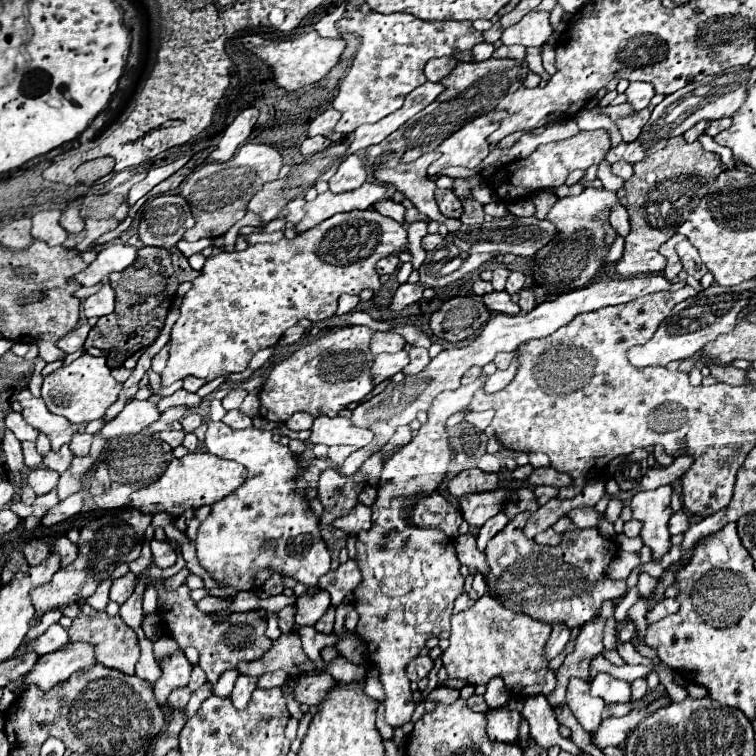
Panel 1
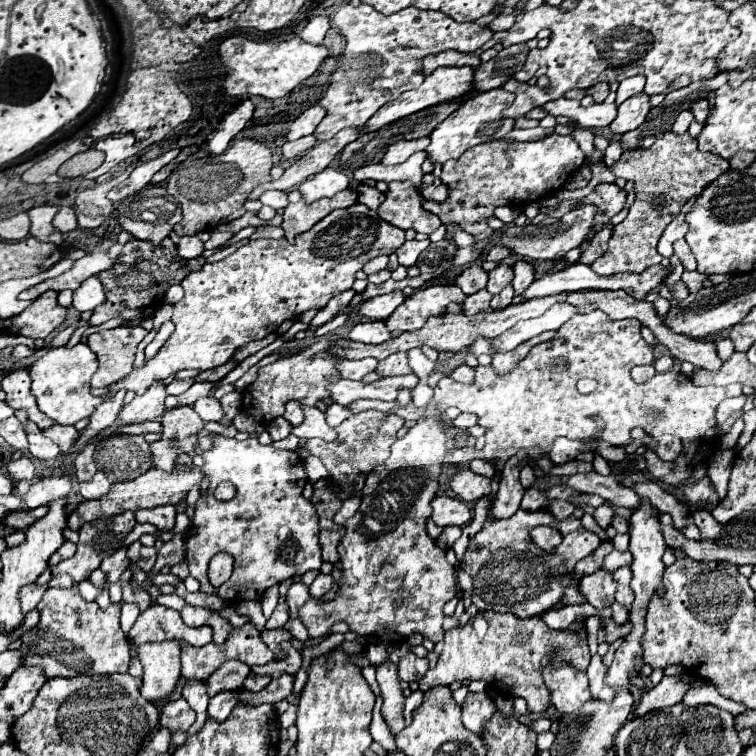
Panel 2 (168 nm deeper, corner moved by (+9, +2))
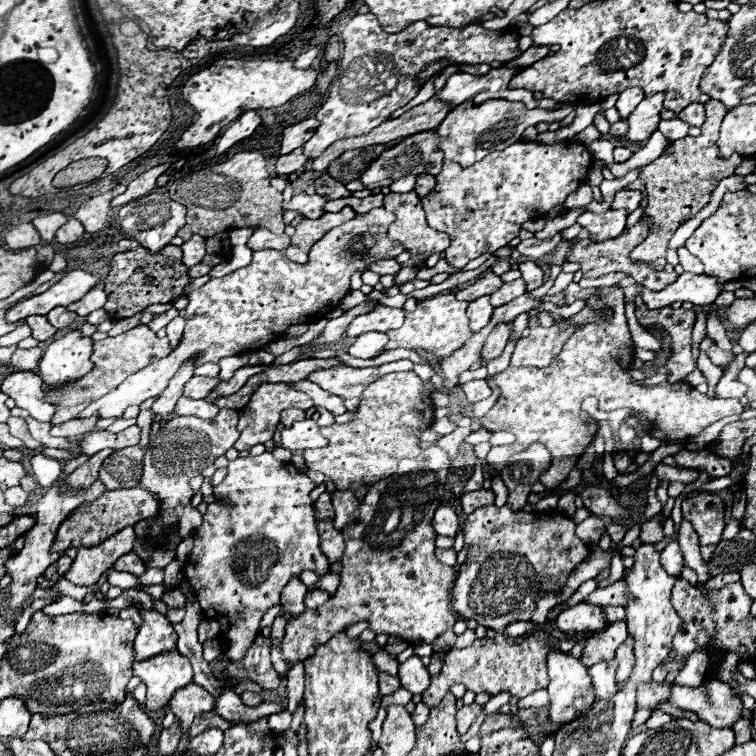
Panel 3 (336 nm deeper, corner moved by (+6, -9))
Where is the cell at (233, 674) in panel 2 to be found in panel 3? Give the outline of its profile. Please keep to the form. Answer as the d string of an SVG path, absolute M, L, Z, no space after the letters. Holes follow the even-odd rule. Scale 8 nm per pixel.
M189 684L189 688L181 688L173 694L173 700L169 702L171 712L179 718L181 722L181 734L187 734L187 728L191 726L193 718L203 714L203 712L211 712L215 708L215 696L211 696L205 688L201 688L199 684Z

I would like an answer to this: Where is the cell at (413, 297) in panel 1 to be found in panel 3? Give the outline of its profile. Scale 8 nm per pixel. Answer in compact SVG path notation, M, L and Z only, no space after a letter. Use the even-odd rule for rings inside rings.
M377 306L373 308L373 312L367 312L367 314L361 314L357 316L349 328L347 328L347 336L351 338L357 338L365 332L389 332L393 328L401 328L403 324L403 318L405 318L405 312L403 308L389 308L389 306Z

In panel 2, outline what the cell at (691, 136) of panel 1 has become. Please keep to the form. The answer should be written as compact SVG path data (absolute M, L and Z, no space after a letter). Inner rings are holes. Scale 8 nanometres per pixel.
M682 111L682 113L680 113L676 119L674 119L672 131L674 131L676 135L682 135L682 133L686 133L686 131L688 131L688 127L690 127L690 123L692 123L692 119L694 119L692 111Z

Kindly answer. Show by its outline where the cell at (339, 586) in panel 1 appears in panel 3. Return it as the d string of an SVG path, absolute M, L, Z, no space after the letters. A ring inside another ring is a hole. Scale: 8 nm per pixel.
M315 588L315 590L309 590L309 592L307 592L305 606L307 606L307 608L319 608L319 606L321 606L321 604L325 604L327 600L329 600L329 594L327 594L325 590Z

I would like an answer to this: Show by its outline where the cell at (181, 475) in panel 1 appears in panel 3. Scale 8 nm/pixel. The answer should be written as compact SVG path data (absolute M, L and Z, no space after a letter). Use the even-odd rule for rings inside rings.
M135 486L129 490L107 490L95 502L83 504L73 514L67 516L67 520L61 524L61 528L57 532L53 550L65 552L69 546L75 546L75 548L95 546L95 544L103 542L105 538L117 534L125 526L135 526L139 520L155 518L159 514L159 510L161 510L161 502L157 500L157 496L153 496L153 492L145 492L145 488L141 488L141 486Z

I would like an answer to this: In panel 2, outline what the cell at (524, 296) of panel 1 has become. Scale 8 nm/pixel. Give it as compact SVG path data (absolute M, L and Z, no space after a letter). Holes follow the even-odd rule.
M516 259L516 263L514 263L514 281L512 281L514 291L520 295L534 279L536 279L534 265L526 259Z

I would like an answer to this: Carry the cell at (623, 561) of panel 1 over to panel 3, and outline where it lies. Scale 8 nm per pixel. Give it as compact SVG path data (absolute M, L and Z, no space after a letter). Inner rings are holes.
M579 602L575 606L569 606L557 616L557 626L563 632L581 632L581 630L597 632L605 628L605 624L609 624L605 620L605 608L589 602Z

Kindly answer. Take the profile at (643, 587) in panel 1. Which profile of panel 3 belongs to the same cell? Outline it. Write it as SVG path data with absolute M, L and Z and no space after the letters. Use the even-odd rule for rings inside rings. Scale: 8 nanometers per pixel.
M619 580L605 588L597 588L593 594L587 596L587 602L603 604L603 606L625 606L625 600L629 600L625 580Z

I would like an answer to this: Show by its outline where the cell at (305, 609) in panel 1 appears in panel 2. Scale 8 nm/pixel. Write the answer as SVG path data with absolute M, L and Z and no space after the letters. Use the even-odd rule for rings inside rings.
M292 583L288 593L286 593L286 603L290 607L290 617L296 619L298 617L298 609L310 599L310 593L308 593L308 587L304 583Z

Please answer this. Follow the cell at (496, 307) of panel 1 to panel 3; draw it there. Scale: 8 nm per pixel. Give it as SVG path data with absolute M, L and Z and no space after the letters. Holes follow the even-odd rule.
M481 296L477 300L473 300L467 308L467 316L471 320L471 330L479 332L481 328L485 328L491 320L493 314L493 306L489 304L489 296Z

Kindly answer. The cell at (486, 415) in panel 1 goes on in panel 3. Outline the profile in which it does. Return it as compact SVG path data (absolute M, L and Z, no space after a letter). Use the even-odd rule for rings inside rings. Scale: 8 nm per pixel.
M455 428L451 434L447 434L447 436L443 436L437 444L441 446L441 448L445 448L451 456L453 454L457 454L457 448L459 448L459 444L463 442L463 438L467 436L471 432L471 428Z

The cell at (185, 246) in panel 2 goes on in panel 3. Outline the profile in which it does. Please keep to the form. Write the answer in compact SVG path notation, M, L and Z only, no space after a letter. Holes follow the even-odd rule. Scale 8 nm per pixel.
M191 236L191 240L187 240L183 246L181 246L181 250L183 250L183 264L187 266L187 268L191 268L191 266L195 266L195 264L199 264L201 260L203 260L203 256L205 256L205 238L201 238L201 236Z

